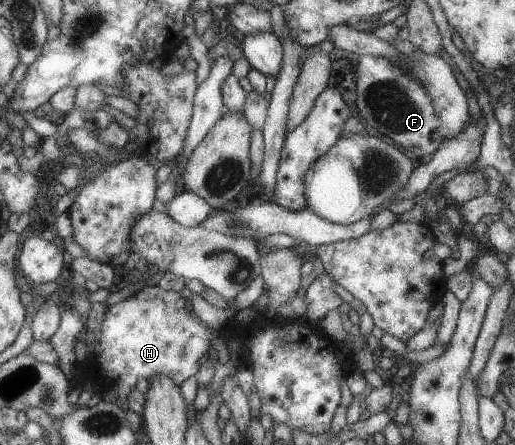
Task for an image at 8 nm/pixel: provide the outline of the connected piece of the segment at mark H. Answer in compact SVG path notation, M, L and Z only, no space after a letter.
M158 284L109 306L100 327L86 332L81 341L87 348L87 355L83 364L78 365L80 377L77 381L91 381L99 394L112 390L115 404L125 411L130 409L129 395L137 389L139 378L149 381L157 375L167 375L180 387L198 373L199 361L211 344L211 329L196 317L189 302L179 292L164 291Z

